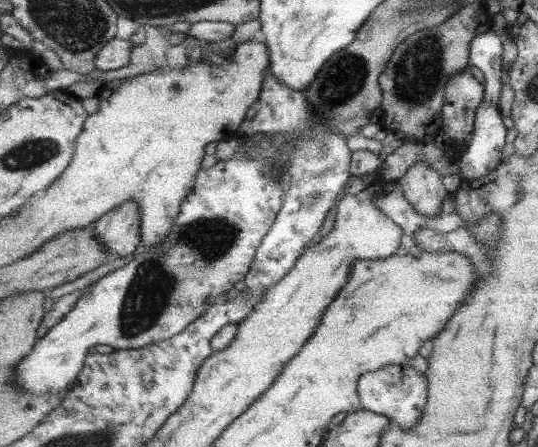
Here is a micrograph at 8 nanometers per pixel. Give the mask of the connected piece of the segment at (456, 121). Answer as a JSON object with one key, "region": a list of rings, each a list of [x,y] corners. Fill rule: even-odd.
{"region":[[[460,72],[446,85],[444,132],[450,139],[467,139],[473,130],[475,109],[483,100],[483,85],[476,73]]]}

